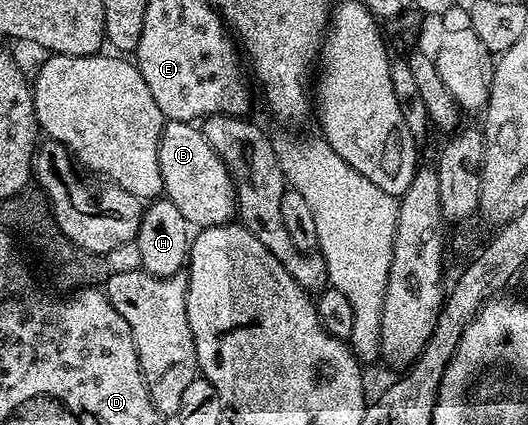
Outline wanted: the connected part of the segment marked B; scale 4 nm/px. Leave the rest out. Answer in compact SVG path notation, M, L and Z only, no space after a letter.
M178 120L166 121L157 144L157 161L164 182L164 195L178 207L190 227L210 228L230 223L236 217L236 184L221 156L207 142L201 130Z

